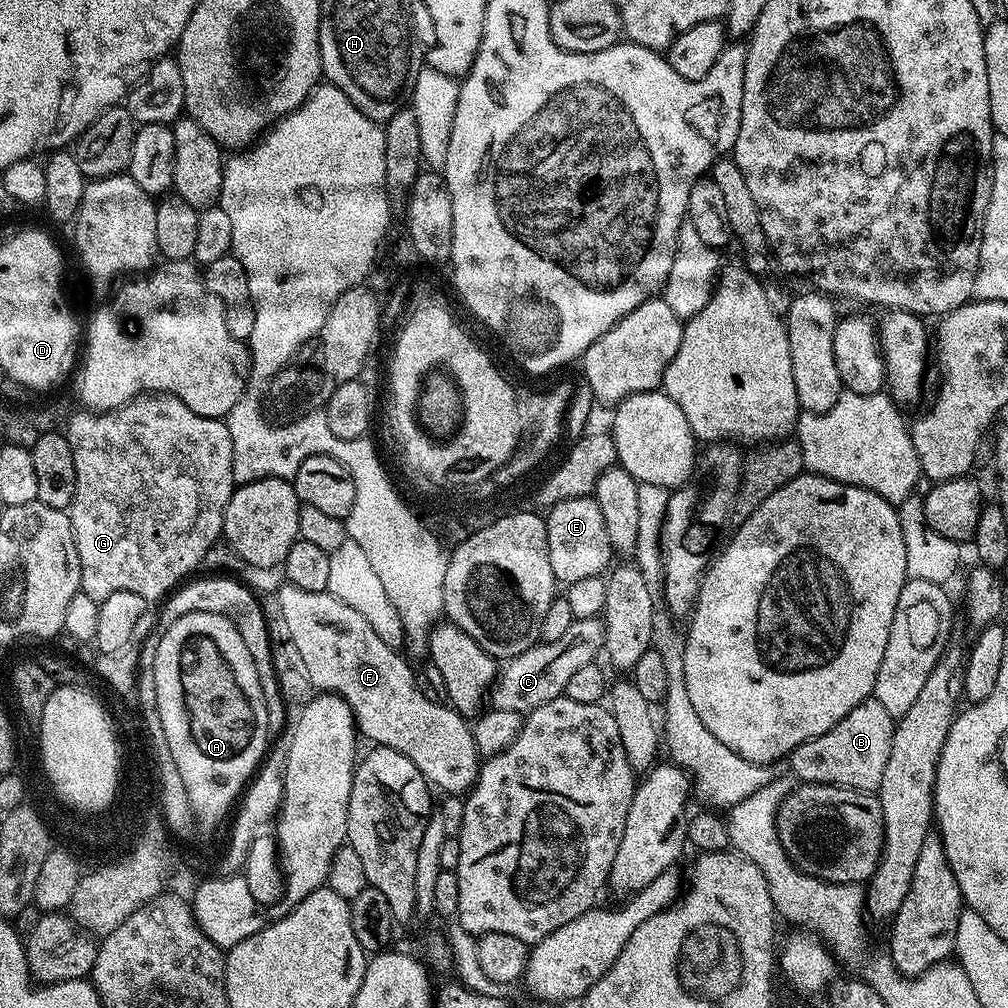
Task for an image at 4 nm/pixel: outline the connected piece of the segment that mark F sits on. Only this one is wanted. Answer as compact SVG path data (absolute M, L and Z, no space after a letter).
M287 582L281 584L276 592L276 608L280 611L280 620L284 623L289 638L292 639L289 640L291 647L296 648L306 662L305 673L309 676L313 689L342 697L354 714L359 735L363 739L365 736L372 740L368 742L373 745L406 754L406 758L410 758L410 762L418 766L429 785L437 789L440 787L444 794L467 793L476 780L476 773L480 771L482 763L481 757L476 755L469 721L447 703L430 702L430 698L425 698L416 685L413 665L408 665L409 661L397 649L386 646L386 642L382 642L382 638L374 634L370 622L366 622L366 618L362 618L358 610L346 606L346 602L334 598L327 590L311 592Z

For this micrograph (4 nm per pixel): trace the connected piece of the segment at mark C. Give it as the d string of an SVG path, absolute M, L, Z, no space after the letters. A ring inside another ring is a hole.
M600 618L575 620L556 641L549 644L537 642L522 654L511 657L508 664L499 669L490 689L491 707L498 710L514 710L527 714L538 706L546 706L554 698L564 695L566 682L581 666L590 666L596 655L604 652L604 622Z

